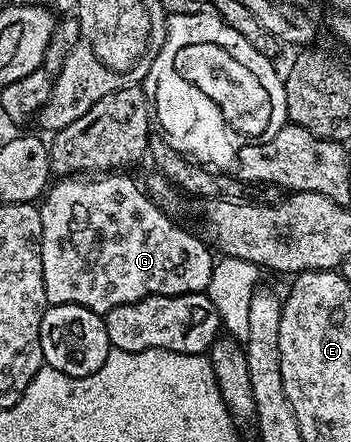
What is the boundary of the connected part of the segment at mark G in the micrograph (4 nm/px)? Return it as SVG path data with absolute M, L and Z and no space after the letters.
M127 174L63 176L44 193L39 206L41 268L50 305L77 304L106 315L121 304L154 294L206 291L216 264L212 247L182 230Z

